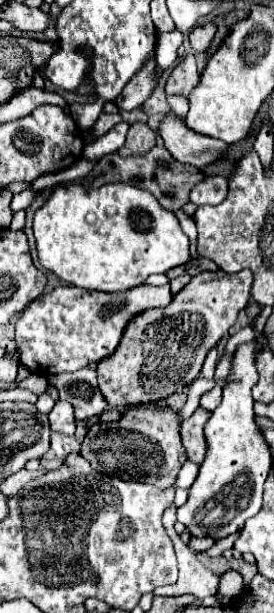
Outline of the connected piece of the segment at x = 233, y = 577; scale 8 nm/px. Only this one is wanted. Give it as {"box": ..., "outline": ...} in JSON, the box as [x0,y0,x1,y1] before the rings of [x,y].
{"box":[217,569,245,597],"outline":[[[229,569],[229,571],[225,571],[225,573],[221,575],[217,593],[219,593],[221,597],[237,597],[237,595],[243,591],[243,587],[245,587],[245,585],[243,585],[241,573],[235,571],[235,569]]]}

